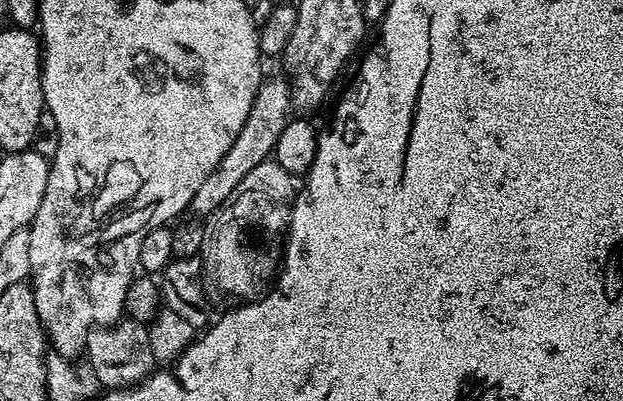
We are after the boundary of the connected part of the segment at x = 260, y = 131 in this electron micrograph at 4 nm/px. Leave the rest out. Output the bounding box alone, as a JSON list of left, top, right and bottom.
[189,79,291,218]

